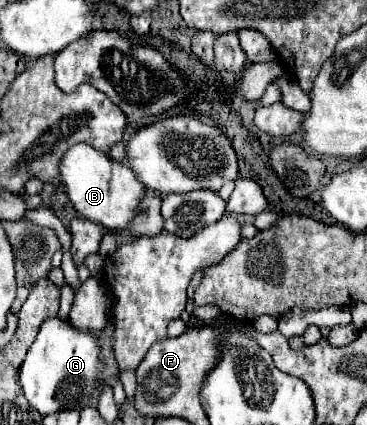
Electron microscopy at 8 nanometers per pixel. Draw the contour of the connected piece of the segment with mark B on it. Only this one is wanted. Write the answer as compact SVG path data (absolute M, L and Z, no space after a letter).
M80 142L72 146L60 162L62 184L74 204L74 208L88 218L112 232L124 232L134 222L138 214L138 206L146 196L146 186L132 174L126 164L118 164L110 160L106 154L94 150L92 146Z

